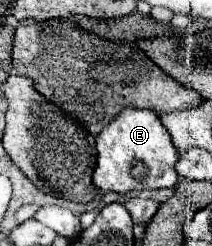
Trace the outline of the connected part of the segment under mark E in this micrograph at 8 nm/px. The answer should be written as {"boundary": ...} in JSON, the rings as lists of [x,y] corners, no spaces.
{"boundary":[[[122,109],[98,135],[96,135],[96,169],[92,175],[94,187],[100,191],[114,191],[114,193],[128,193],[128,191],[142,191],[142,189],[164,189],[174,187],[178,179],[178,171],[174,169],[178,161],[178,151],[170,141],[166,127],[160,123],[160,117],[148,109]]]}

